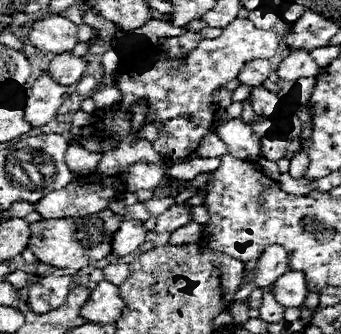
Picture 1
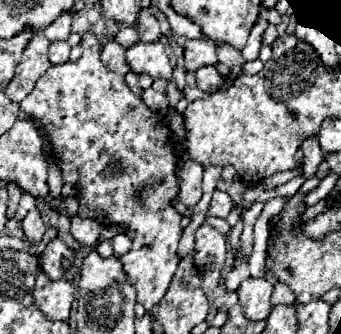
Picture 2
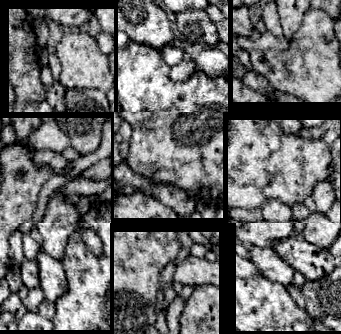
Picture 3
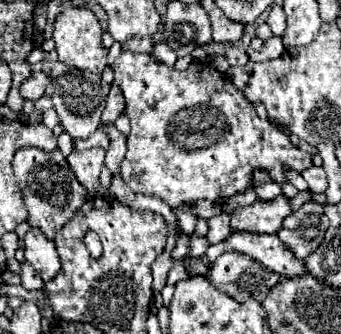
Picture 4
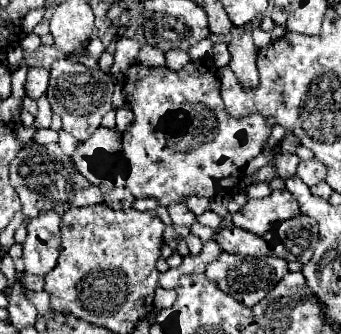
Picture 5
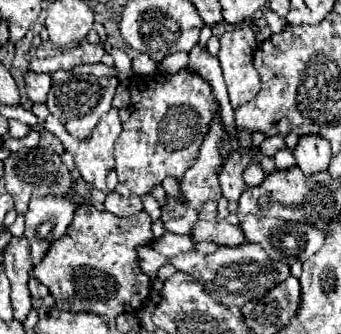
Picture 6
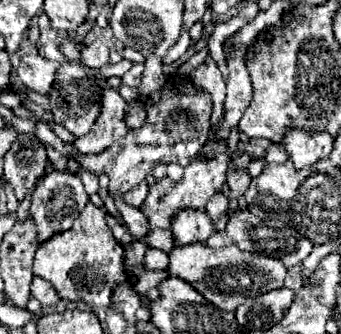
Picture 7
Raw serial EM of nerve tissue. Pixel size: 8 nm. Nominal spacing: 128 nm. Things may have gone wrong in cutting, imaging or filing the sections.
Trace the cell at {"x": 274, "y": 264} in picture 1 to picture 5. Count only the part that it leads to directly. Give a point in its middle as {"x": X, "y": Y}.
{"x": 45, "y": 179}

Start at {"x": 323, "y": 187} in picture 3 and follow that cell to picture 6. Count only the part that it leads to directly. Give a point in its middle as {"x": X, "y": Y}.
{"x": 313, "y": 154}

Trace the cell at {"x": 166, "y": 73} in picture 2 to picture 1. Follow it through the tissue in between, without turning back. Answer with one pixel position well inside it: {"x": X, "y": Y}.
{"x": 265, "y": 103}

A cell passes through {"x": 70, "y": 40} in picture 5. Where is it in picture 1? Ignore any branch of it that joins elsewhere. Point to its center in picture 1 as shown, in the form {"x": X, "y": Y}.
{"x": 69, "y": 242}

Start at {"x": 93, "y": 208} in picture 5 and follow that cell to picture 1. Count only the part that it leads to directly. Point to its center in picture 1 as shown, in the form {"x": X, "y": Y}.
{"x": 247, "y": 211}

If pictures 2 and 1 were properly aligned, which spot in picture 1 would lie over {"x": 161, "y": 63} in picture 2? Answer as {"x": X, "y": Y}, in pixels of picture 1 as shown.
{"x": 256, "y": 108}

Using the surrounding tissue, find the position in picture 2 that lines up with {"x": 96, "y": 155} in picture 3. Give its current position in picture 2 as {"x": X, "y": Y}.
{"x": 216, "y": 225}

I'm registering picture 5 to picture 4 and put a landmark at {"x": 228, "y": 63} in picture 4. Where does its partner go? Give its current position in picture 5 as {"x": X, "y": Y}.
{"x": 229, "y": 63}

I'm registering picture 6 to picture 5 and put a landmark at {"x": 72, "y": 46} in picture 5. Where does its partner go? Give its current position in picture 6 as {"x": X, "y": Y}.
{"x": 71, "y": 50}

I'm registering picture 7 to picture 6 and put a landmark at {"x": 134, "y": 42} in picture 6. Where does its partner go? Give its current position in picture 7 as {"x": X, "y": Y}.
{"x": 132, "y": 42}

